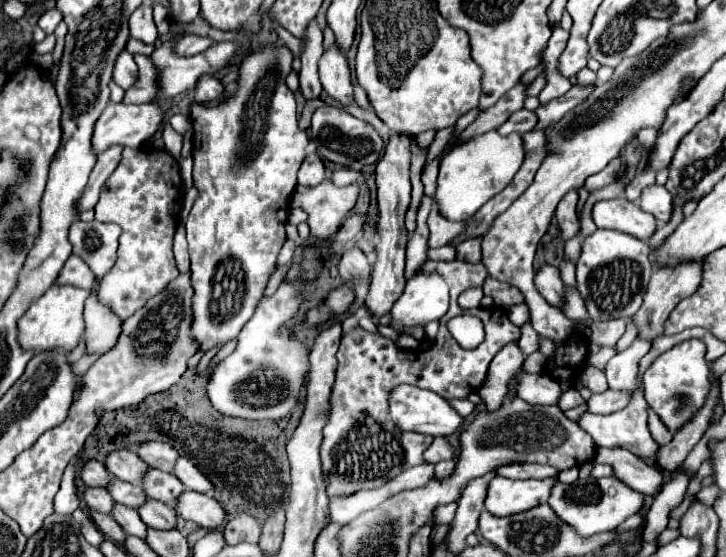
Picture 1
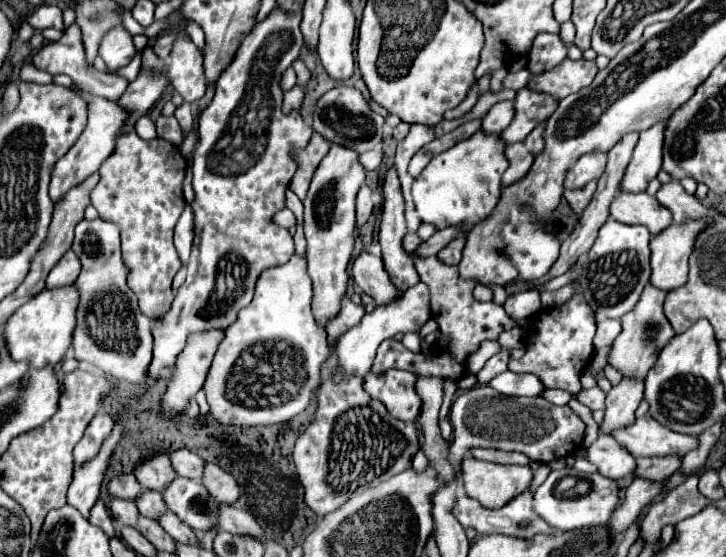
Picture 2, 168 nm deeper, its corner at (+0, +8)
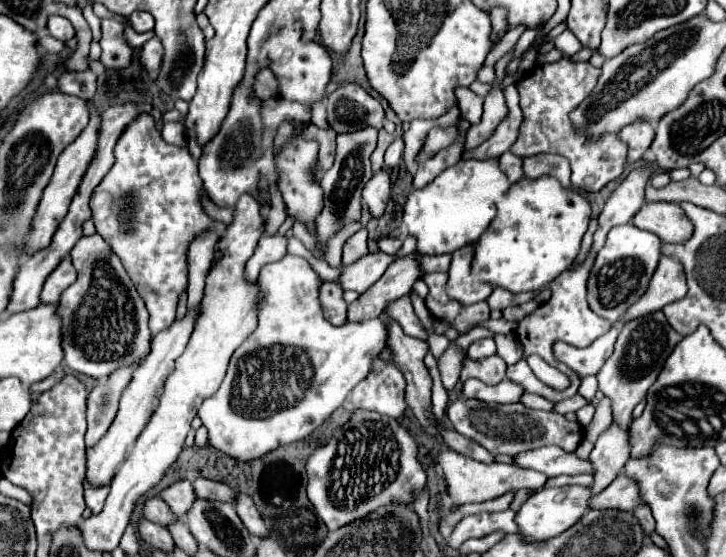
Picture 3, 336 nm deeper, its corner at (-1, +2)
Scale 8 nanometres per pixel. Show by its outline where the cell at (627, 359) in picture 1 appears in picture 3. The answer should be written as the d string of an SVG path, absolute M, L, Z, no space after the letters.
M609 427L595 443L589 461L593 465L593 483L589 489L593 493L603 491L609 483L623 473L623 467L629 459L629 433L619 427Z

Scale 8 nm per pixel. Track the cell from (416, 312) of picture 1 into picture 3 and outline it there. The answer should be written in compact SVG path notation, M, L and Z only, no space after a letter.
M285 255L283 259L265 265L259 275L259 285L259 325L233 353L227 375L217 393L201 403L201 421L209 431L209 445L237 461L253 461L279 445L289 445L309 437L345 403L351 389L369 373L371 361L383 351L387 337L387 327L381 317L365 323L331 325L323 317L321 303L315 297L321 287L319 275L301 257Z

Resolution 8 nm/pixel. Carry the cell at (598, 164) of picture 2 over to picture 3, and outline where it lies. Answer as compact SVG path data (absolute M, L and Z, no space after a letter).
M561 57L555 63L533 67L517 83L521 95L523 123L519 129L517 141L511 145L511 153L519 157L541 153L557 154L571 161L571 185L581 191L599 191L609 181L615 181L623 175L627 167L627 143L617 135L603 135L601 139L589 139L583 133L577 133L569 113L581 105L583 99L595 89L601 69L591 63L573 63L569 57Z

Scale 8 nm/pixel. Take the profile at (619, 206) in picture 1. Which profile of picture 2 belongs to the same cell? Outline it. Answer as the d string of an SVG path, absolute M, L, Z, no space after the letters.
M618 193L610 205L610 217L626 225L644 225L652 235L672 223L672 215L648 193Z

